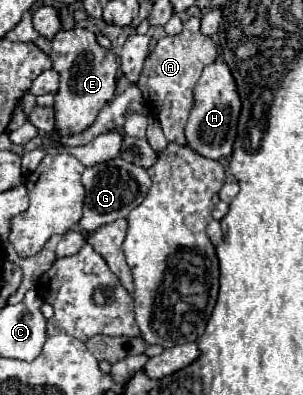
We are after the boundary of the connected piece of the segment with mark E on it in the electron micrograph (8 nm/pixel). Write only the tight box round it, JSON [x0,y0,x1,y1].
[51,28,117,134]

